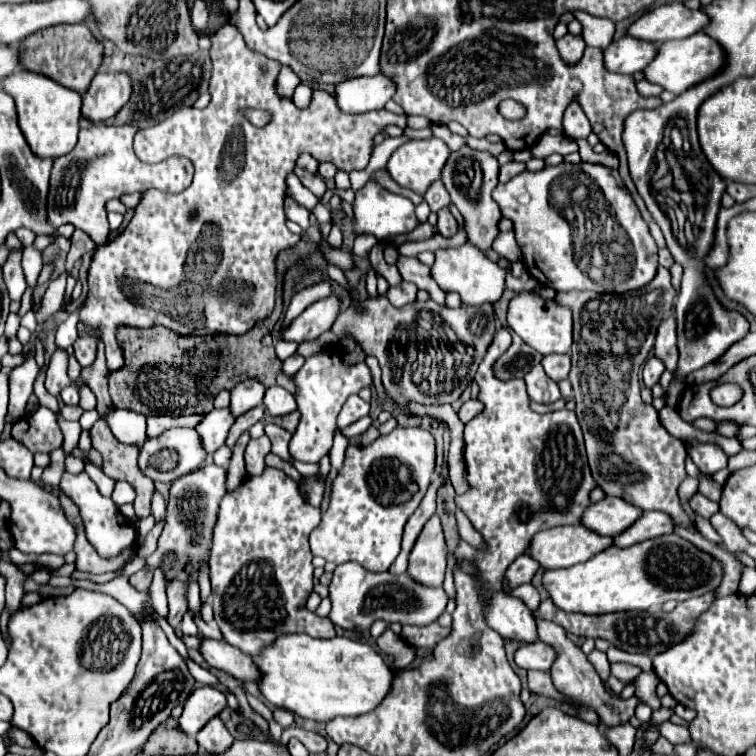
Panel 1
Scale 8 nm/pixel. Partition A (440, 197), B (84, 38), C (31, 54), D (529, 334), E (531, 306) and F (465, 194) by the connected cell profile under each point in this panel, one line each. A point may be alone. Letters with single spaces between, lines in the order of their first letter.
A
B C
D E
F

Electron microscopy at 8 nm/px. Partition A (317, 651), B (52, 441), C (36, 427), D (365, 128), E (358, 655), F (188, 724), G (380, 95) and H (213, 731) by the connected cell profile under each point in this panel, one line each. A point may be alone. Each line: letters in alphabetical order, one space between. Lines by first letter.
A E
B C
D
F
G
H

